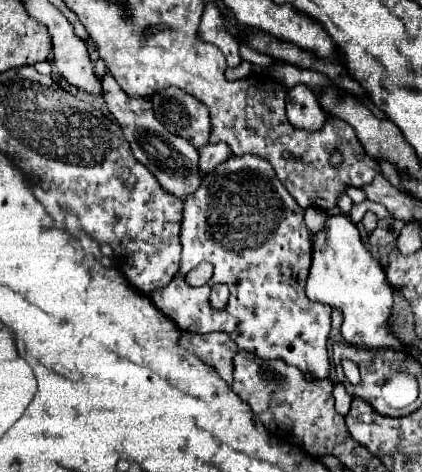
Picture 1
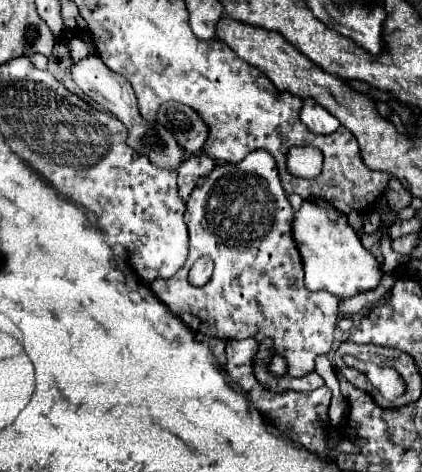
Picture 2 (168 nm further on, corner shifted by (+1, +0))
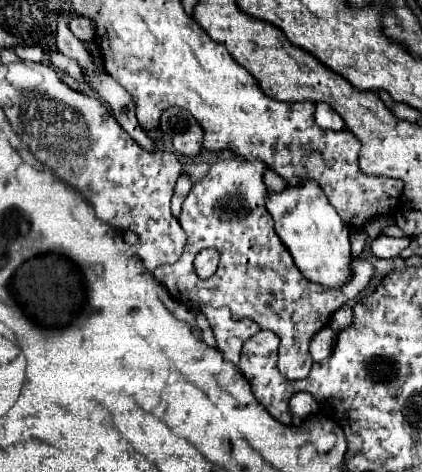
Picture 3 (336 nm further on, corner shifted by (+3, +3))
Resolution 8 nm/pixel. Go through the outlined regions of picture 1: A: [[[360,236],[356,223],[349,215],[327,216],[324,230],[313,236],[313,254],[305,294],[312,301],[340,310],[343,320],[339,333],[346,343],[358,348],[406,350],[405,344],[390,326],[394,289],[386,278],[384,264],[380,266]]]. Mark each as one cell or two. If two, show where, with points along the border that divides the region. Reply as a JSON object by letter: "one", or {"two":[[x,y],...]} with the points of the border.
{"A":"one"}

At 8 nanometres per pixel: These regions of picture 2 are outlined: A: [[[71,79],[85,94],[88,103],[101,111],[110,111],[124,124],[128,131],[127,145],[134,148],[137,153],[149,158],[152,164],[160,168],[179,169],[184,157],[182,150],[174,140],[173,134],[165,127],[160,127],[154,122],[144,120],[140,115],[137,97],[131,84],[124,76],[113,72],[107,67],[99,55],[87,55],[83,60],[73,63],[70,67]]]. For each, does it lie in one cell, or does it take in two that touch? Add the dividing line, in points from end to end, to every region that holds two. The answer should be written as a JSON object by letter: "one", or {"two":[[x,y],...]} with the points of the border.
{"A":"one"}

